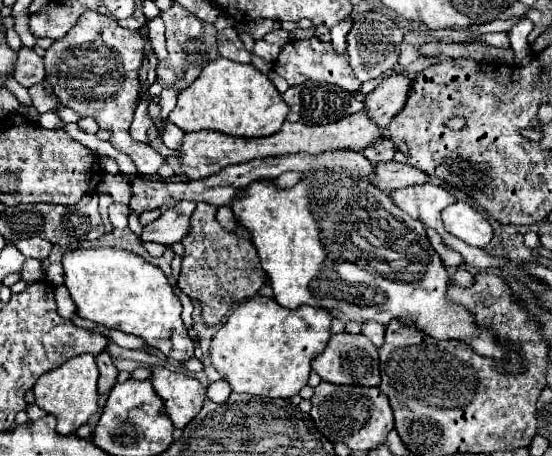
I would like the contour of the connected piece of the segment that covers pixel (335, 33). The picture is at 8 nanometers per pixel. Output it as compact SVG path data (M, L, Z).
M347 18L345 22L341 22L337 28L331 28L331 46L333 50L339 54L345 54L345 36L351 28L351 18Z

